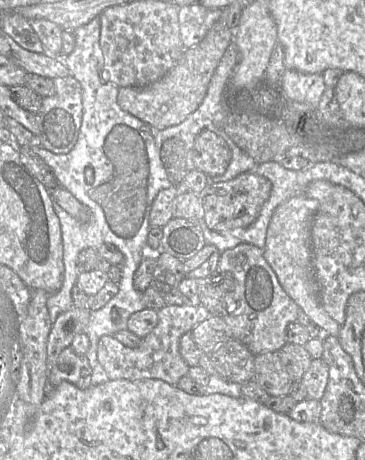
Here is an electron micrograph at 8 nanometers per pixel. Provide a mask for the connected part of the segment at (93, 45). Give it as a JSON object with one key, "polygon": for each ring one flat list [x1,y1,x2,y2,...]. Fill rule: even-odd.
{"polygon":[[100,16,76,28,72,33,75,37,75,47,62,60,70,75,82,88,82,121,77,142,66,154,53,153,42,145,30,148,53,170,58,184,91,210,89,222,81,223,53,201,53,208,61,226,64,276,61,288,56,293,49,294,46,302,52,323,61,313,73,307,72,288,80,273,77,270,77,259,83,249,98,248,104,243,109,243,116,246,124,255,118,293,102,308,91,311,85,328,90,341,85,355,92,369,91,385,95,386,109,380,97,358,99,339,104,335,112,335,127,329,129,317,146,308,142,301,142,292,134,286,134,275,143,257,158,259,164,252,161,250,161,244,158,249,151,249,147,243,153,202,160,190,169,188,173,184,161,157,162,144,170,137,181,137,186,146,187,169,191,171,195,168,193,148,196,136,203,129,218,125,220,118,226,115,223,99,230,77,239,62,239,49,233,40,211,78,203,101,193,113,177,125,157,129,119,106,117,95,120,87,109,81,104,69,99,44],[87,168,92,168,94,171,94,180,91,183,86,180]]}

